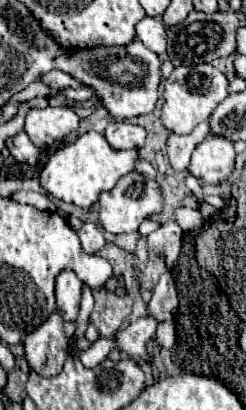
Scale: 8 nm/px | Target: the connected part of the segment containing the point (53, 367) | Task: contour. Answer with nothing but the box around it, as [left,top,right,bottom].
[23,312,69,374]

